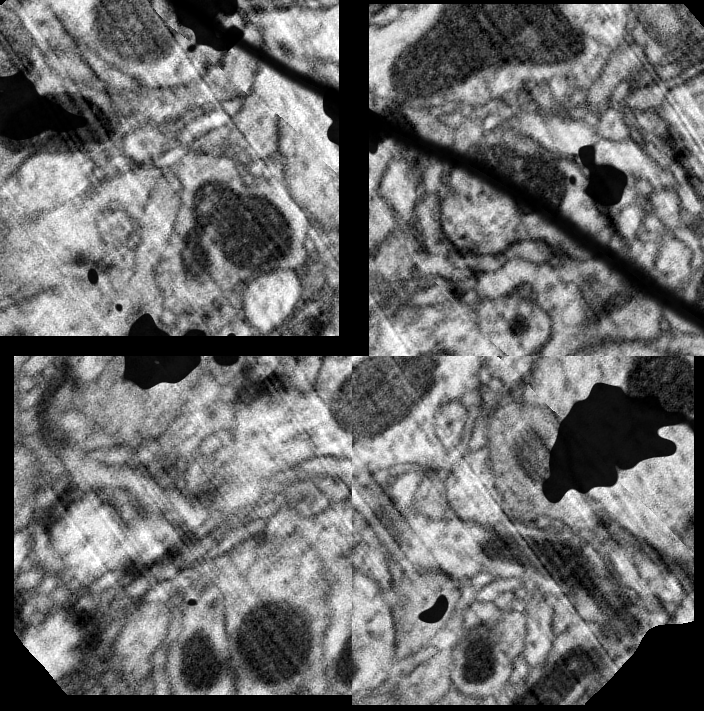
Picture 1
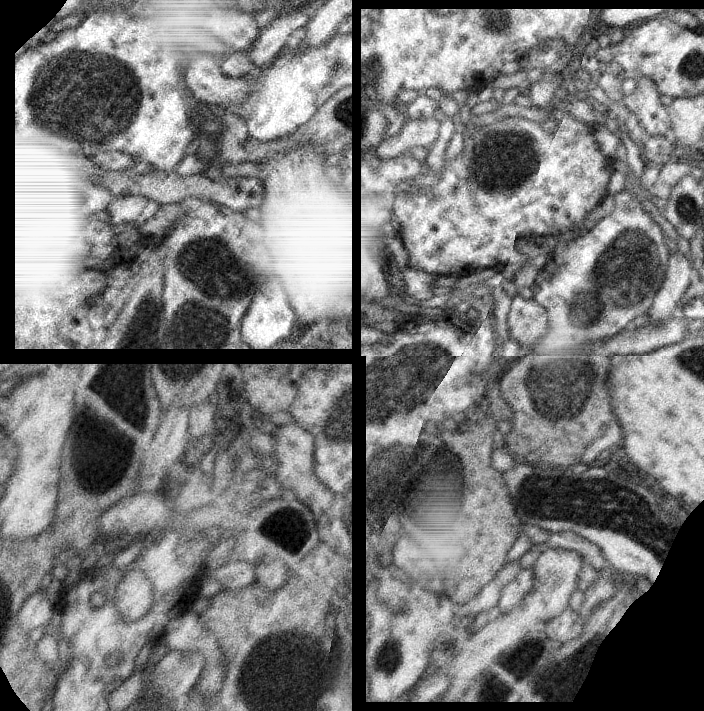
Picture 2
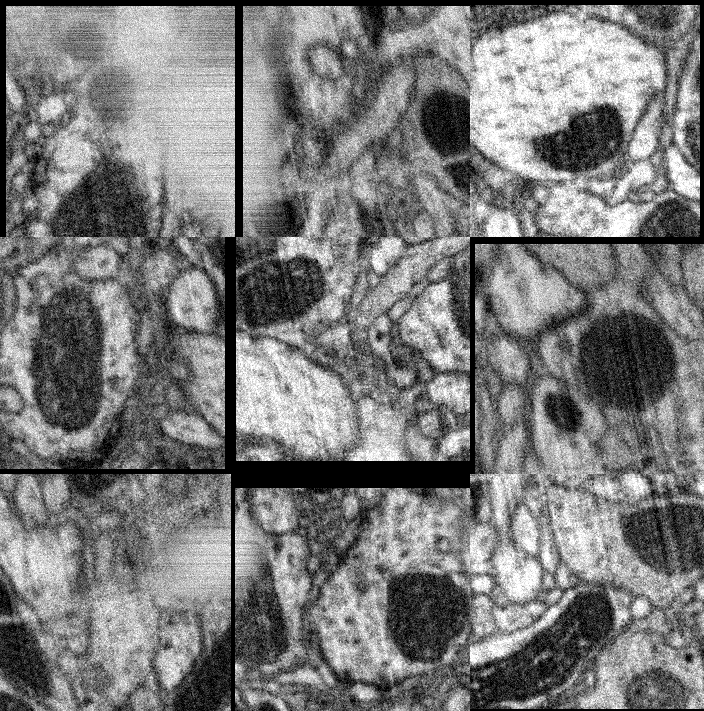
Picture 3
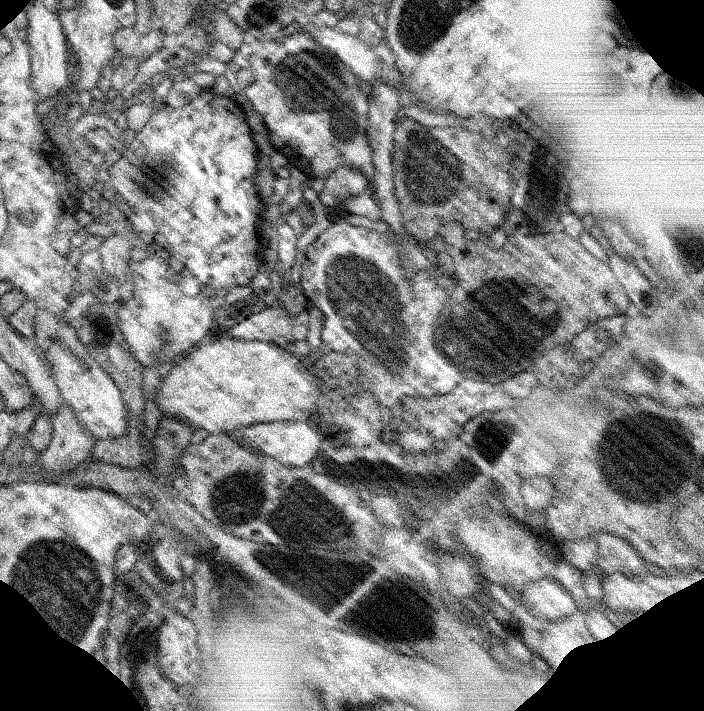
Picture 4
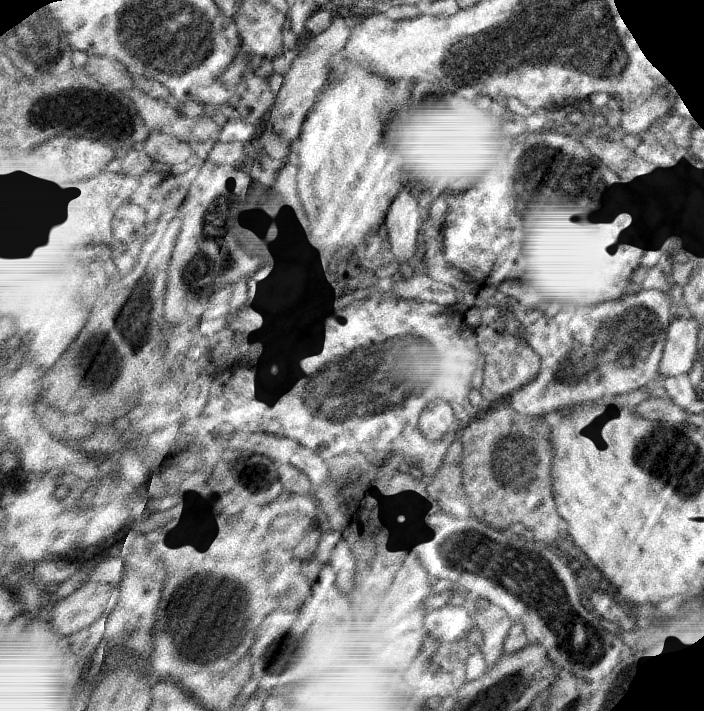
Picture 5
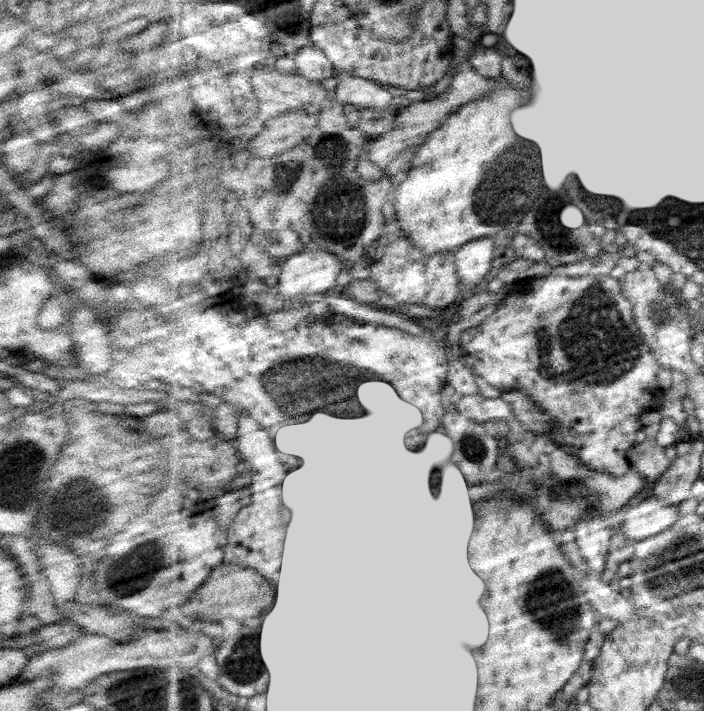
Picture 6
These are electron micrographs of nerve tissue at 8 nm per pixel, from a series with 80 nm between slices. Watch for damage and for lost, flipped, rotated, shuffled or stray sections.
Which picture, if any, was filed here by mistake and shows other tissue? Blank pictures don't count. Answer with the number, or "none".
none

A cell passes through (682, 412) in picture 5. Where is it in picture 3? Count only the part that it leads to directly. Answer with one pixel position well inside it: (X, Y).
(645, 140)

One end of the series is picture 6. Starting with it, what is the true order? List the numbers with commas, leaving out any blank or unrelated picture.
6, 1, 5, 3, 2, 4

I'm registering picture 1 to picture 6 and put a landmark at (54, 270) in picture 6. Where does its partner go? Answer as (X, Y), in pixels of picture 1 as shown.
(101, 478)

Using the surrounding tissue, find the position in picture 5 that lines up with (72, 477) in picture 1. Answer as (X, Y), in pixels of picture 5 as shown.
(23, 453)

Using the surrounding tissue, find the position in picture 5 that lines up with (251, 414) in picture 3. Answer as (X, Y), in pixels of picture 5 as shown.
(375, 193)

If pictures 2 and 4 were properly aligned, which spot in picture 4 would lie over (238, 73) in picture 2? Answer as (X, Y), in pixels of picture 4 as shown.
(49, 439)

